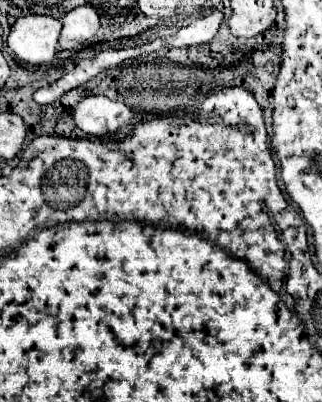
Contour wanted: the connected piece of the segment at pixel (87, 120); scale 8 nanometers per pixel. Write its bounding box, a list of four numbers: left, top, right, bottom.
[71,97,135,139]

